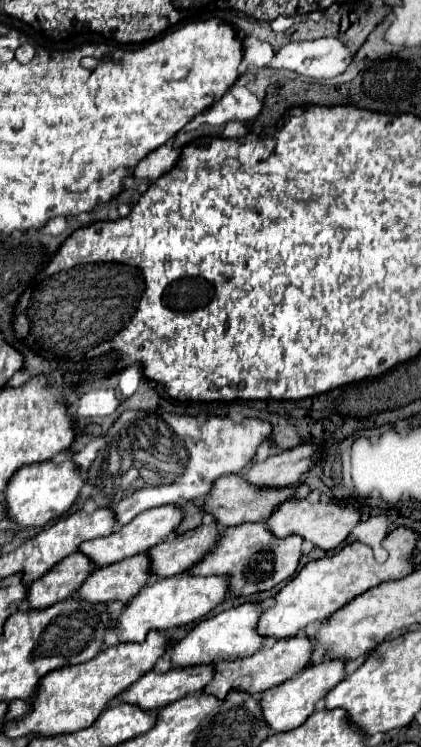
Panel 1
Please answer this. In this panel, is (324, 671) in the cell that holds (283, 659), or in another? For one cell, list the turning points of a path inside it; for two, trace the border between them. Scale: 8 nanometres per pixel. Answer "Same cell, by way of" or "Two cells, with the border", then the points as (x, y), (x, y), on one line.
Two cells, with the border (260, 695), (269, 690), (269, 688), (280, 686), (284, 681), (291, 680), (291, 678), (303, 672), (310, 665)

